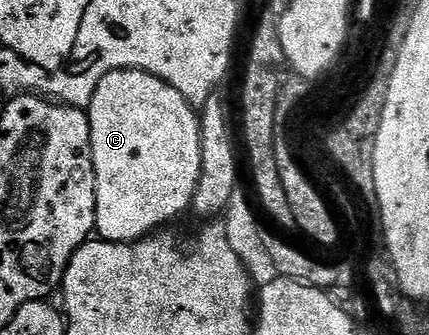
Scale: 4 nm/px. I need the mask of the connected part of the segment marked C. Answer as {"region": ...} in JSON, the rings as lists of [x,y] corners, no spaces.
{"region":[[[117,69],[95,87],[94,94],[88,106],[88,116],[90,119],[90,146],[92,147],[92,159],[94,160],[94,174],[96,175],[96,219],[94,228],[97,236],[104,241],[140,241],[143,237],[148,237],[152,233],[159,232],[169,221],[174,221],[182,212],[189,210],[194,204],[194,192],[200,179],[200,163],[202,162],[202,127],[199,114],[195,106],[189,105],[168,83],[164,83],[156,75],[148,75],[139,69]]]}

